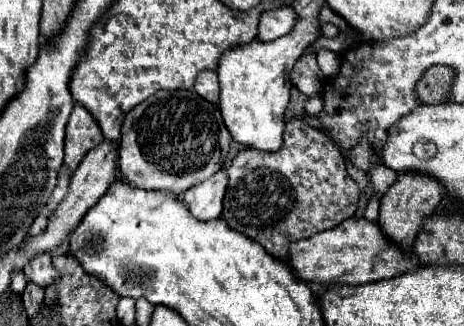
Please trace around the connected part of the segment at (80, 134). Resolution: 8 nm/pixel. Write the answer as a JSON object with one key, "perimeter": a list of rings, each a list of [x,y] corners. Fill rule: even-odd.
{"perimeter":[[[74,105],[72,115],[66,125],[66,139],[64,139],[64,165],[74,171],[84,155],[104,141],[100,127],[96,125],[94,117],[82,107]]]}

